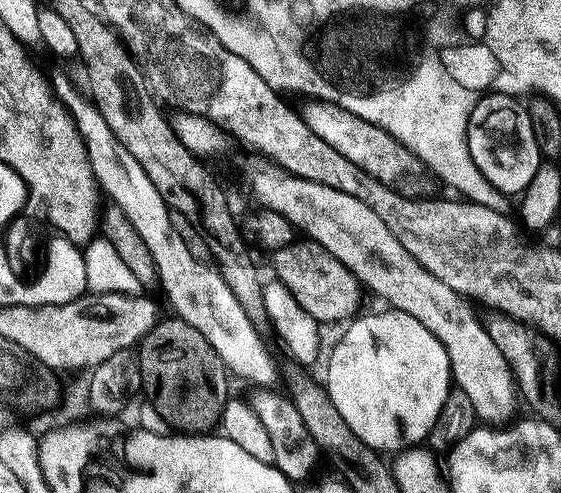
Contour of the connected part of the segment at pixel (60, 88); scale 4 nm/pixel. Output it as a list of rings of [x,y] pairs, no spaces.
[[[59,76],[56,78],[55,84],[53,83],[53,92],[59,103],[67,110],[71,119],[75,121],[75,129],[79,131],[79,135],[83,138],[83,144],[87,148],[87,157],[91,159],[91,169],[100,189],[105,191],[106,197],[108,194],[112,205],[120,207],[124,211],[126,218],[132,223],[134,230],[137,230],[141,240],[145,242],[146,249],[153,256],[153,262],[156,263],[158,287],[163,288],[168,302],[175,307],[174,315],[180,320],[189,322],[189,326],[196,328],[207,339],[209,346],[213,346],[213,350],[217,353],[219,359],[234,375],[236,372],[237,375],[248,380],[251,386],[271,388],[278,385],[279,372],[275,369],[275,362],[267,353],[266,346],[259,338],[259,330],[256,325],[247,317],[246,310],[237,302],[235,295],[229,290],[227,283],[223,281],[222,274],[210,263],[208,263],[209,265],[203,264],[207,262],[192,254],[189,246],[185,246],[181,234],[177,234],[175,229],[176,221],[173,219],[171,209],[163,201],[161,194],[157,194],[157,186],[153,186],[153,182],[149,182],[149,174],[145,174],[145,170],[141,170],[137,158],[133,158],[133,154],[129,154],[129,150],[120,146],[113,130],[109,130],[109,122],[105,122],[105,118],[101,118],[101,114],[90,99],[82,91],[79,93],[65,77]]]

